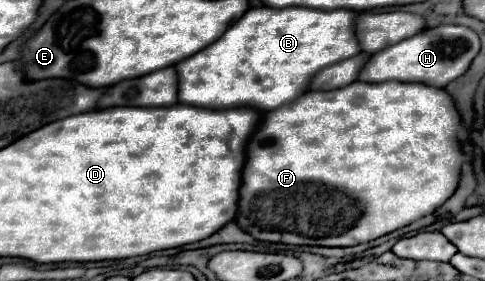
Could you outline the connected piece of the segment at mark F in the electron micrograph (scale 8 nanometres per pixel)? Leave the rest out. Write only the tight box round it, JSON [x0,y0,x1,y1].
[236,83,464,247]

